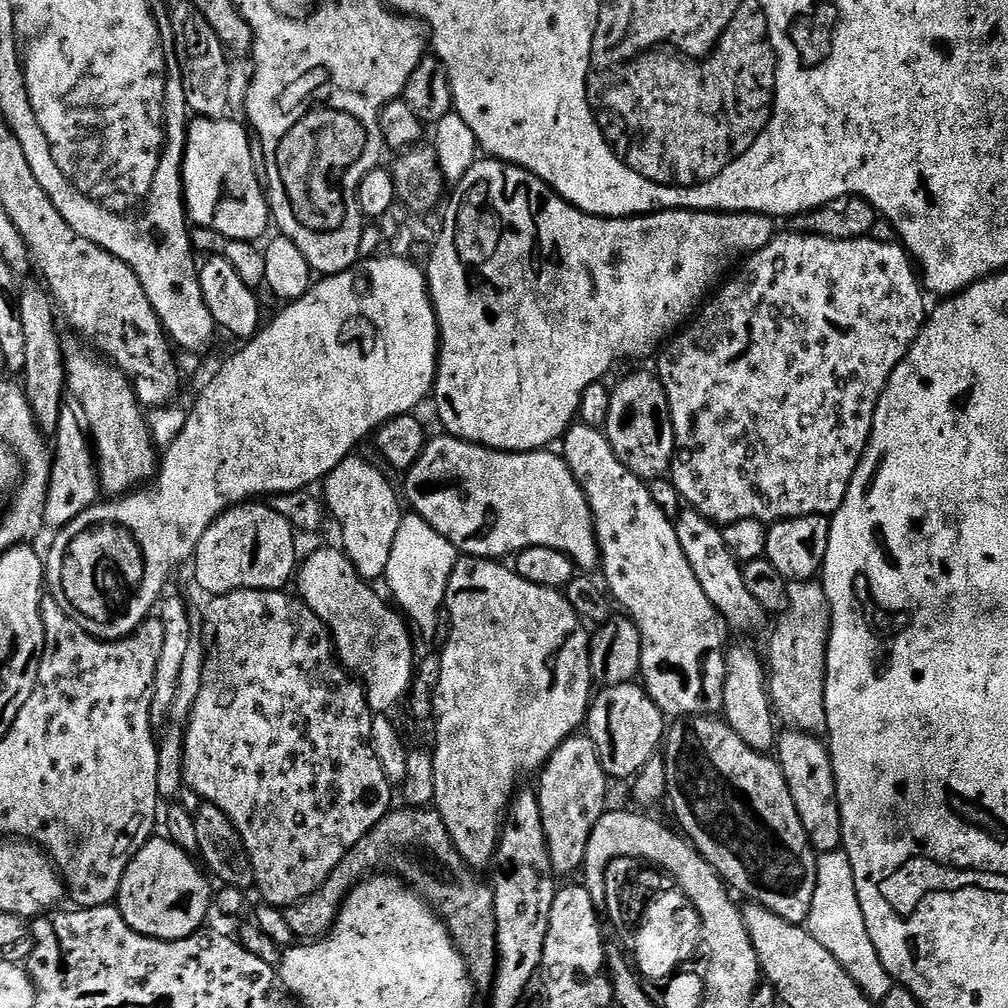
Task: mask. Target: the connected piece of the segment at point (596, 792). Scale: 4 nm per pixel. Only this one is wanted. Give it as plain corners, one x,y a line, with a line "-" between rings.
586,734
567,739
545,764
541,776
538,799
542,822
546,830
552,869
561,877
579,873
584,867
586,848
594,826
604,817
608,800
608,777
602,770
597,747

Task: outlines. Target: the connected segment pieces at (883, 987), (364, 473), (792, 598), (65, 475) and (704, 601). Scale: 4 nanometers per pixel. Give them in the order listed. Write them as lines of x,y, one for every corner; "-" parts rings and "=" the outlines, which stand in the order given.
843,850
821,852
816,858
816,885
814,902
810,902
810,914
806,921
808,932
848,971
850,978
874,1002
882,1002
894,987
891,974
882,966
874,942
870,942
870,930
866,930
866,918
862,918
862,906
858,902
858,890
854,886
854,866
=
351,455
339,463
322,482
322,500
342,528
343,551
366,582
380,581
387,575
392,546
400,530
404,508
399,491
366,460
=
794,580
788,585
788,606
784,609
780,620
776,624
776,633
772,636
772,641
768,644
768,656
766,655
767,663
770,665
770,693
773,709
778,713
779,719
785,720
785,725
791,726
797,732
807,732
809,734
820,734
827,729
826,722
826,666
828,665
828,633
830,631
830,613
828,610
828,599
824,594
823,583
811,580
=
70,406
62,408
54,435
52,473
48,483
46,510
44,511
45,525
52,530
62,529
70,522
74,522
78,514
92,507
102,496
100,477
96,471
96,457
90,443
89,433
86,431
81,413
75,407
72,408
=
579,422
573,423
572,427
569,428
562,437
562,445
563,444
563,458
570,466
570,470
574,474
576,481
584,487
588,505
592,508
592,518
596,521
596,542
600,545
600,559
602,561
602,569
604,568
604,576
602,575
603,583
606,585
611,599
615,601
619,607
621,604
621,606
625,608
621,609
623,609
630,619
635,622
636,628
640,632
642,658
640,659
639,675
642,677
643,687
647,688
650,696
654,698
654,702
662,711
664,711
665,717
668,718
716,716
717,714
723,713
724,679
727,678
727,662
726,647
724,648
724,632
720,629
722,617
720,613
716,611
716,607
710,602
710,598
706,598
706,590
702,590
702,586
698,582
698,578
694,574
694,570
690,566
690,562
686,558
686,554
678,542
675,523
673,523
670,517
668,517
662,509
660,509
658,502
654,502
654,498
648,489
648,484
636,477
631,470
622,464
618,458
618,454
611,448
610,442
601,429
591,428
590,426
586,426

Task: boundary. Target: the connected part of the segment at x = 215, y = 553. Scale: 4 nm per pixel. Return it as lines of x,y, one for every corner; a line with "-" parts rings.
245,502
237,504
234,508
229,508
227,512
222,513
214,523
206,530
206,534
202,534
202,538
196,547
196,555
194,557
194,565
196,564
196,584
204,592
209,592
209,597
215,598
224,596
228,592
237,592
238,590
258,590
263,588
266,592
275,592
277,590
287,589
289,586
288,579
293,579
294,573
298,568
298,559
296,560
296,537
298,532
292,527
286,518
282,517
277,511
272,510
267,502

